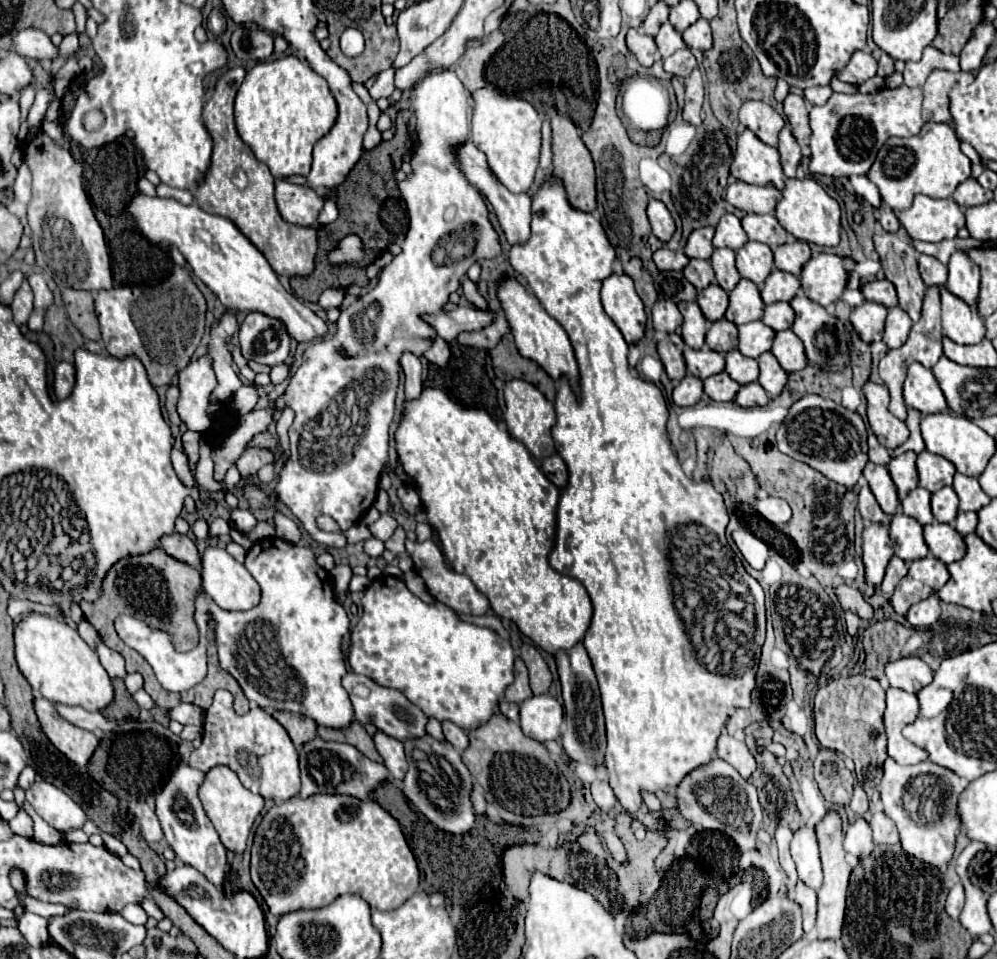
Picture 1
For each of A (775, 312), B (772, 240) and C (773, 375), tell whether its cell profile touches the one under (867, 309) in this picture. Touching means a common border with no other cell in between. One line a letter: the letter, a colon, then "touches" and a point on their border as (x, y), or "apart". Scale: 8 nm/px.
A: apart
B: apart
C: apart

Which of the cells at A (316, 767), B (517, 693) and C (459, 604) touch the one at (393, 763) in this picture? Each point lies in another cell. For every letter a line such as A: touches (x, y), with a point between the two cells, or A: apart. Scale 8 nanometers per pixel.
A: touches (387, 769)
B: apart
C: apart

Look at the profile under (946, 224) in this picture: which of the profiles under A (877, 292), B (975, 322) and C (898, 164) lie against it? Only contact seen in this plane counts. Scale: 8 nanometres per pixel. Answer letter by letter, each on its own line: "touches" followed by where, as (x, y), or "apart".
A: apart
B: apart
C: touches (923, 194)

